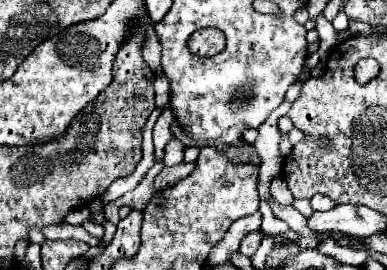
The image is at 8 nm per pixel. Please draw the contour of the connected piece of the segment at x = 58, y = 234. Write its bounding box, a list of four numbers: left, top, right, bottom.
[42,224,102,247]

